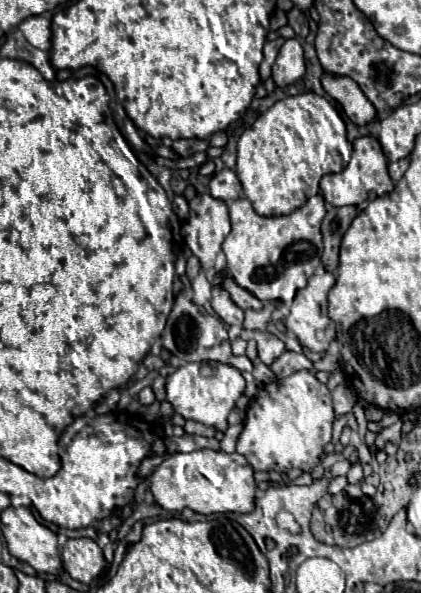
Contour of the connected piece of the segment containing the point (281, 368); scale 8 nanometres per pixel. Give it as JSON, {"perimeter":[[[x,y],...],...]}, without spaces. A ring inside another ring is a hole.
{"perimeter":[[[284,351],[278,359],[274,359],[274,363],[270,365],[270,369],[278,375],[278,377],[288,377],[294,371],[300,369],[314,369],[312,361],[304,355],[304,353],[294,353],[294,351]]]}

